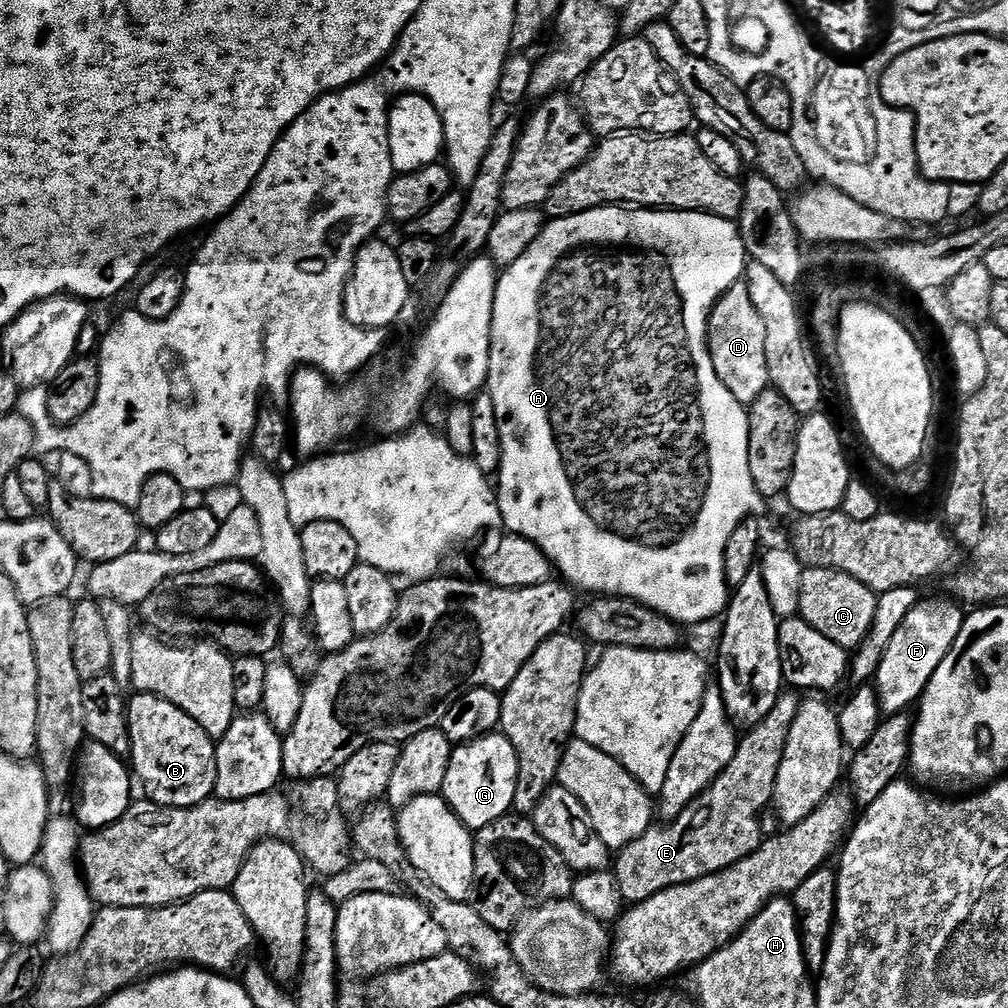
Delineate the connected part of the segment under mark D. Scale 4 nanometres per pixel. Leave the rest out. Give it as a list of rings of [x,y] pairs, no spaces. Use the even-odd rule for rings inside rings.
[[[737,282],[712,307],[708,318],[708,352],[726,391],[734,394],[737,402],[745,406],[755,404],[770,388],[766,334],[767,326],[751,302],[746,283]]]

